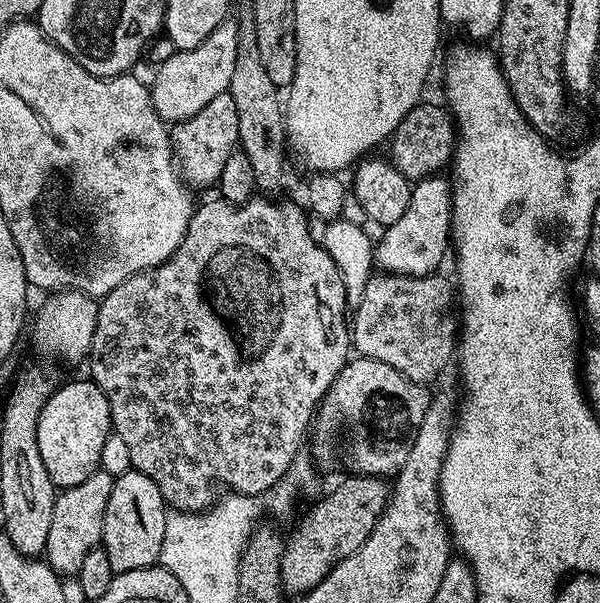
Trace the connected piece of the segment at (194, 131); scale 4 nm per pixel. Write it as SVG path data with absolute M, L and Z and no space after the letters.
M228 91L215 95L215 99L211 99L203 111L195 111L191 119L176 122L169 129L169 140L173 142L173 156L179 166L180 176L190 186L216 186L219 175L223 175L227 158L238 148L239 139L238 112Z

